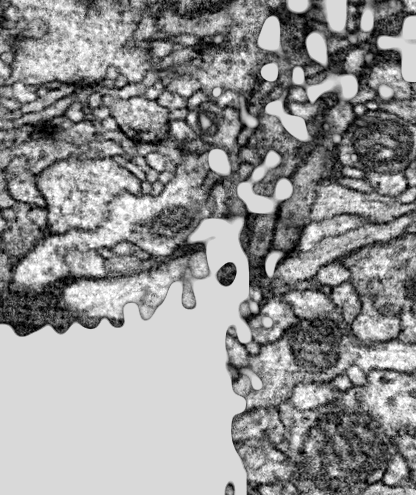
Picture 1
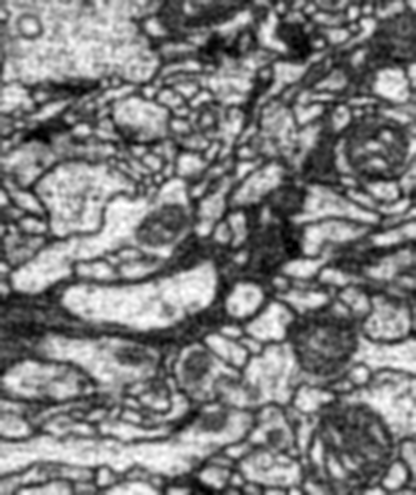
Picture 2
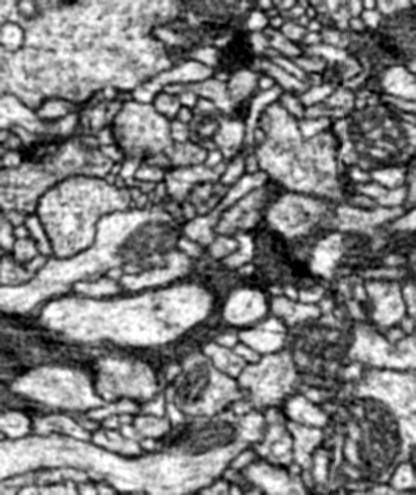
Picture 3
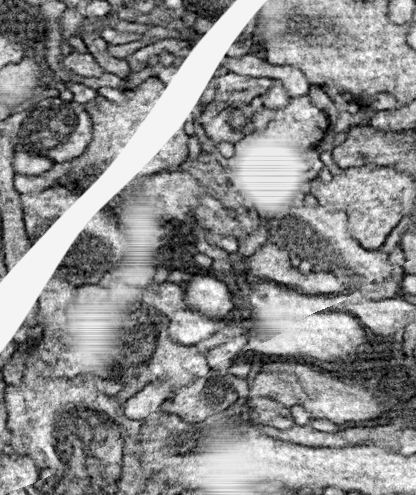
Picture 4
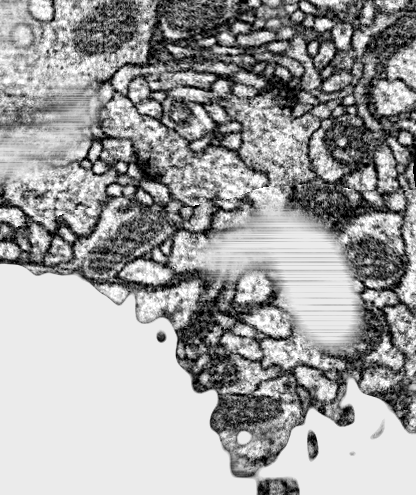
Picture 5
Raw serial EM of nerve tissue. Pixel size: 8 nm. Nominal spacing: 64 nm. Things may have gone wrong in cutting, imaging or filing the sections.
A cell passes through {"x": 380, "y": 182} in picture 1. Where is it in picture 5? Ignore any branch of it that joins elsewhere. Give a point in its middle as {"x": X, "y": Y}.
{"x": 366, "y": 180}

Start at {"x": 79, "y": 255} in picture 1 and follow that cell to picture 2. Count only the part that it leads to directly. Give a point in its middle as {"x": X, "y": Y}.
{"x": 98, "y": 271}

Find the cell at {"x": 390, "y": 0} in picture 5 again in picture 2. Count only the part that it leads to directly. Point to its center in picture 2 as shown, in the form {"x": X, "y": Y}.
{"x": 383, "y": 11}

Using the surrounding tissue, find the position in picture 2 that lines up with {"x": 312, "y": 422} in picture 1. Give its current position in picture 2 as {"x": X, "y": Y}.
{"x": 316, "y": 424}

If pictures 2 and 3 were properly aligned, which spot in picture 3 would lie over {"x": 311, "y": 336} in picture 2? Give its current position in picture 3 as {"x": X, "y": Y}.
{"x": 310, "y": 350}

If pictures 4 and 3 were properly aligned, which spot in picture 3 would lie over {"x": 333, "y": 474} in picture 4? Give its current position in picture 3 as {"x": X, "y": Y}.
{"x": 86, "y": 470}

